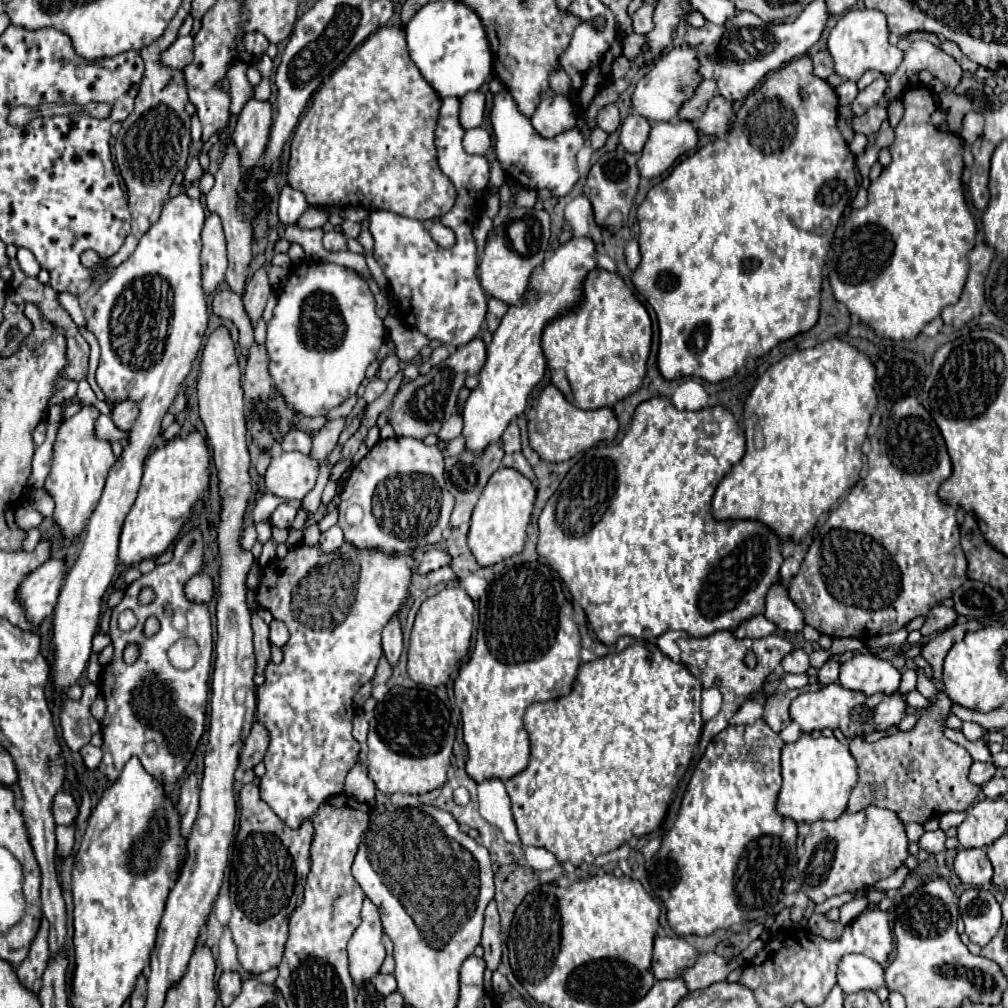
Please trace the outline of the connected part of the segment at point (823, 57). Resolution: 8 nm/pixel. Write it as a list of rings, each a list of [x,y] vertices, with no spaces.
[[[821,50],[815,58],[813,58],[813,74],[817,78],[827,80],[829,74],[833,74],[833,66],[831,66],[831,56],[827,54],[827,50]]]

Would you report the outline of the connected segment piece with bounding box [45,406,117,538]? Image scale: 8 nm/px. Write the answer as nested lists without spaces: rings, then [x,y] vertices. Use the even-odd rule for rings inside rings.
[[[83,406],[81,412],[63,420],[57,432],[53,464],[45,480],[45,488],[55,500],[53,518],[67,538],[75,538],[85,530],[85,524],[101,498],[107,472],[117,460],[110,442],[99,440],[95,436],[97,418],[99,418],[99,410],[95,406]]]

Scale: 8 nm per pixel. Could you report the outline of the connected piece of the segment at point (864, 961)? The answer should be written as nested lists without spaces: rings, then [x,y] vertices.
[[[847,954],[839,962],[837,984],[845,994],[855,994],[861,990],[877,992],[885,984],[883,968],[863,954]]]

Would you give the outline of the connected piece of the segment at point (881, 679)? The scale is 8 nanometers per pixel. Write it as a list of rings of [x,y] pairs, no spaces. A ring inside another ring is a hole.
[[[857,654],[841,664],[839,682],[843,688],[873,696],[877,692],[893,696],[899,690],[901,672],[889,662],[873,654]]]

